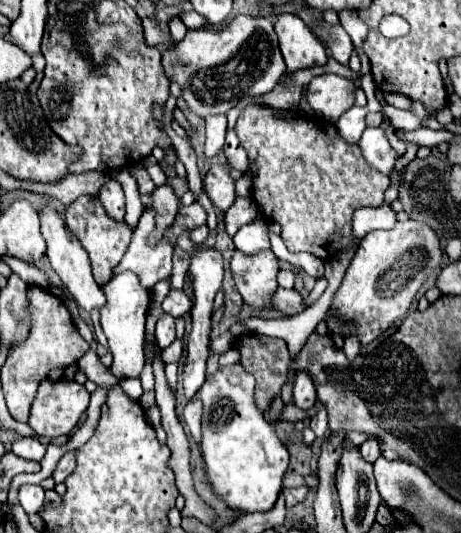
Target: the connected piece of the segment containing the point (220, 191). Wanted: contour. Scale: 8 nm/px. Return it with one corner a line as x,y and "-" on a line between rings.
227,163
211,165
203,181
207,197
219,211
227,211
235,201
235,181
229,177
229,171
231,167

